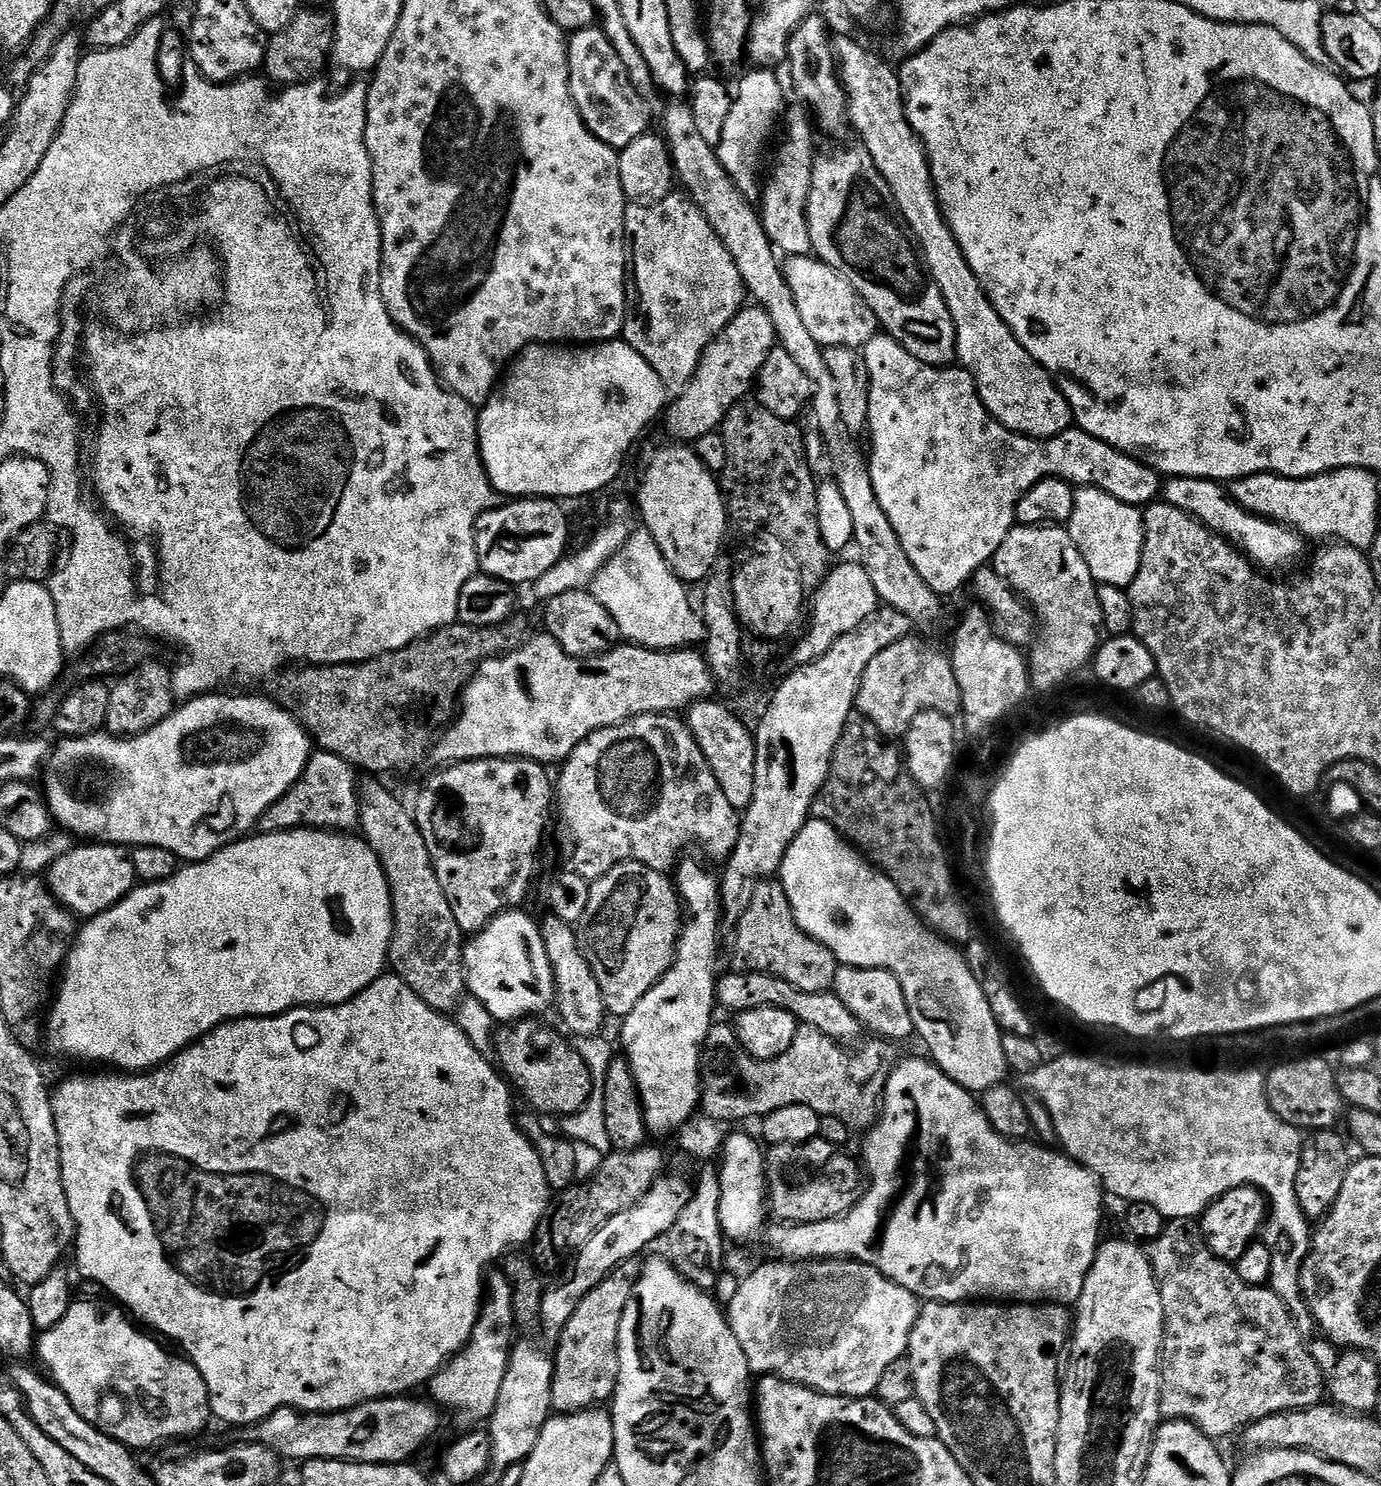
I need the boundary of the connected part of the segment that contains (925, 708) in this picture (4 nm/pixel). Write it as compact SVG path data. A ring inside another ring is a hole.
M916 639L899 640L894 642L894 646L886 646L882 654L876 655L870 661L870 666L866 666L866 674L862 674L862 682L856 695L855 711L889 738L903 737L910 722L914 722L914 718L918 718L918 714L923 712L937 712L953 718L961 715L962 694L958 690L958 678L954 678L951 655L947 651L939 652L934 645L923 644Z

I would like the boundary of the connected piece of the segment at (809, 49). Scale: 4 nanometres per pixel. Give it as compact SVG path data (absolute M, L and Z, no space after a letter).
M820 14L806 17L796 27L788 43L786 69L792 75L792 84L796 87L797 94L805 100L803 103L810 109L819 131L821 128L828 136L844 136L850 132L848 95L840 80L833 40L834 36L828 33L828 24Z

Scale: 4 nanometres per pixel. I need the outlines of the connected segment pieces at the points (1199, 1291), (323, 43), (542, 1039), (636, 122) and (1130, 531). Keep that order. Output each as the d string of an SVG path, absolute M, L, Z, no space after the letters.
M1168 1220L1162 1234L1157 1240L1151 1241L1146 1248L1148 1260L1156 1275L1156 1281L1162 1294L1162 1310L1164 1311L1164 1351L1160 1361L1160 1415L1169 1420L1189 1420L1198 1426L1207 1436L1221 1438L1232 1436L1253 1424L1256 1420L1266 1418L1270 1414L1289 1412L1299 1408L1312 1408L1321 1403L1326 1396L1326 1373L1314 1362L1302 1334L1298 1334L1298 1326L1294 1326L1294 1318L1290 1318L1290 1310L1278 1298L1271 1287L1248 1285L1236 1273L1235 1267L1229 1261L1215 1256L1206 1246L1204 1235L1191 1220Z
M297 12L286 30L278 30L268 37L268 49L264 55L263 75L273 85L291 86L307 84L315 81L316 76L324 67L329 67L334 38L336 37L336 22L331 15L324 12Z
M525 1018L497 1027L494 1060L507 1083L517 1093L520 1091L524 1095L525 1102L532 1107L529 1109L557 1118L572 1116L588 1105L592 1093L592 1075L573 1041L563 1040L542 1021L540 1018Z
M593 26L578 30L567 37L570 62L570 94L586 122L586 126L602 142L617 150L630 146L634 138L649 131L648 103L634 90L634 82L622 66L622 58L610 46L603 27Z
M1080 486L1075 489L1075 494L1074 514L1066 525L1074 546L1078 546L1082 558L1086 558L1086 566L1090 566L1090 574L1097 585L1128 589L1142 562L1144 518L1141 509L1134 504L1118 502L1118 498L1097 488Z

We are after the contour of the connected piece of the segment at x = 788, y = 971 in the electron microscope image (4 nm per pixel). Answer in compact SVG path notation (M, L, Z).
M779 879L761 880L753 887L748 908L742 918L735 921L734 928L736 945L732 952L740 963L737 964L739 971L770 974L790 982L790 986L798 986L798 990L826 992L831 989L838 967L836 955L798 926Z

